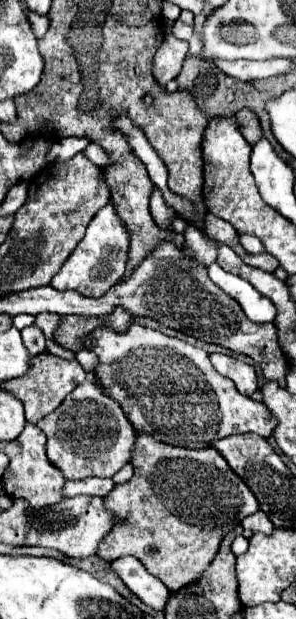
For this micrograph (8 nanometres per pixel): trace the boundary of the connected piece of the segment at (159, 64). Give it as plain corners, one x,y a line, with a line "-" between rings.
174,35
164,37
164,41
158,47
158,53
154,57
154,65
152,65
154,79
160,85
166,85
168,81
172,81
180,73
184,57
186,57
186,51
188,51
186,41
180,41

